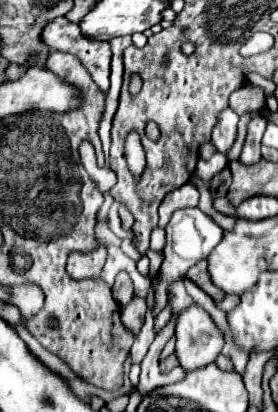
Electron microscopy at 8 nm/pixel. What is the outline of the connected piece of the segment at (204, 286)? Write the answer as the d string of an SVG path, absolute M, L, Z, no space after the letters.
M201 260L201 262L197 262L193 268L189 268L187 274L185 274L185 278L189 278L191 282L195 282L195 284L197 284L203 292L207 292L215 302L221 300L221 296L225 296L223 290L219 290L217 286L211 284L209 274L207 274L207 262L205 262L205 260Z

